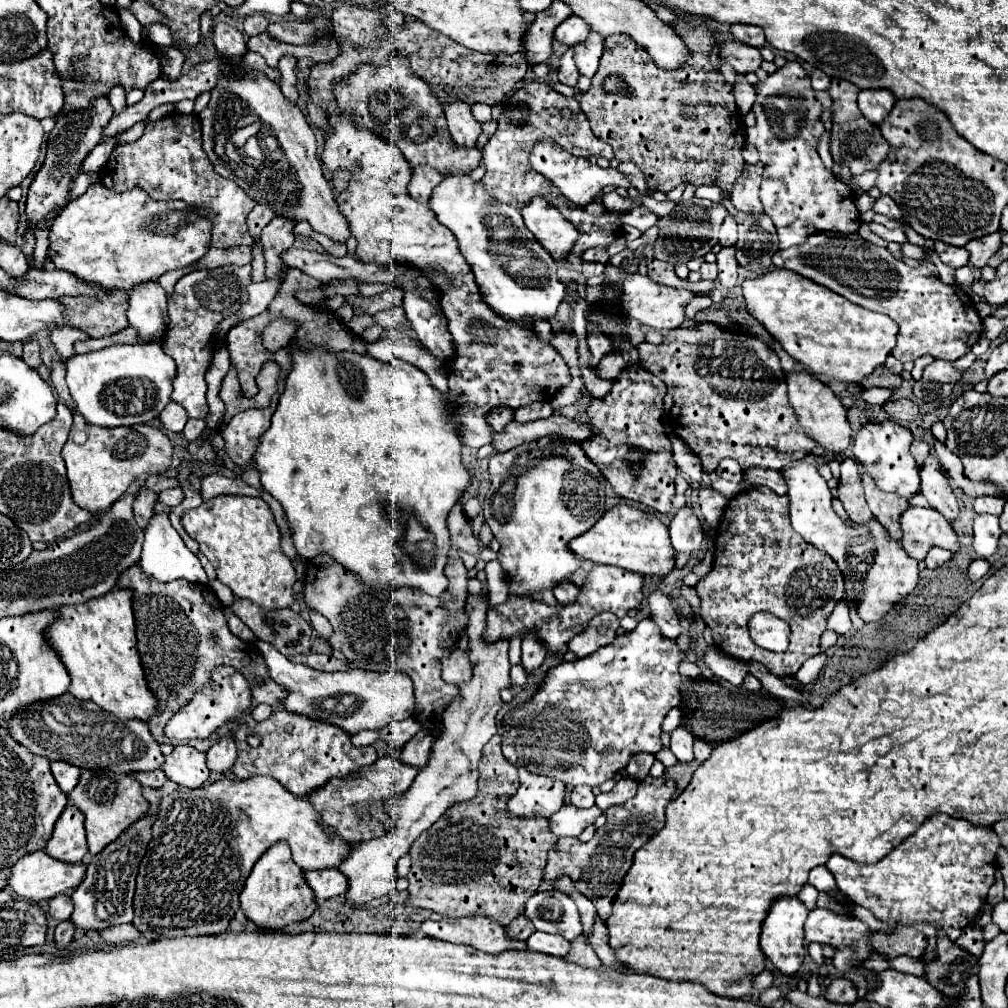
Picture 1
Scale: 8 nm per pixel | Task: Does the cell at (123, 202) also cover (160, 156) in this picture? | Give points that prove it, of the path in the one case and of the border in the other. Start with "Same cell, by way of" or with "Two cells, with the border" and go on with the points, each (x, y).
Two cells, with the border (100, 182), (107, 189), (111, 188), (115, 193), (124, 193), (125, 191), (139, 188), (154, 200), (181, 200), (188, 206), (191, 206)

